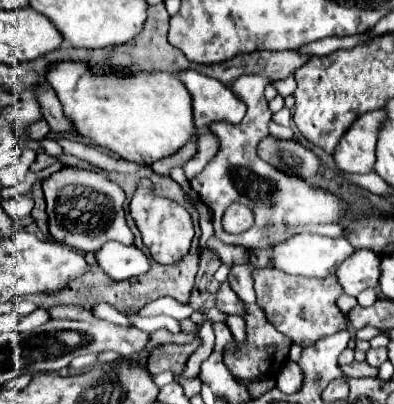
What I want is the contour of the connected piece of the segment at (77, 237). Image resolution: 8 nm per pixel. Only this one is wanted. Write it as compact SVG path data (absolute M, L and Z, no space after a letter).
M63 168L47 178L43 178L43 192L47 200L49 214L49 232L51 236L75 250L95 252L109 240L121 244L133 244L133 232L125 224L125 192L111 182L105 174L79 168Z

